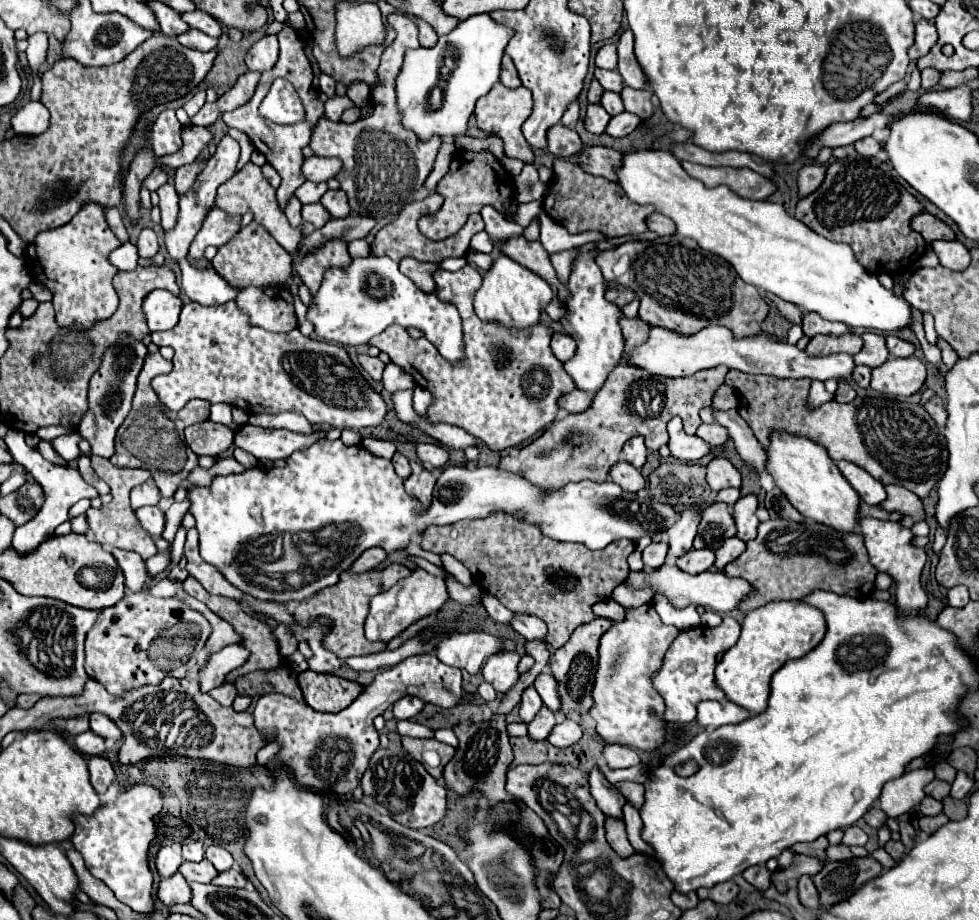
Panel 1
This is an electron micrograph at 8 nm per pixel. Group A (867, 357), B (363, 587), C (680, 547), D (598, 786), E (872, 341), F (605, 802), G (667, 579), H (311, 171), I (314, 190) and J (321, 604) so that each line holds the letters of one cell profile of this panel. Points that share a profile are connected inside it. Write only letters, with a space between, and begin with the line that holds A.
A E
B J
C
D F
G
H
I

